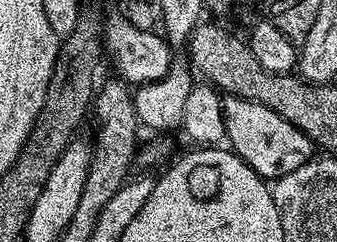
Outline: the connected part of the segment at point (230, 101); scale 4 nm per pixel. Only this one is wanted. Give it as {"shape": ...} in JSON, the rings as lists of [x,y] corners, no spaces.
{"shape":[[[227,96],[223,98],[223,115],[230,149],[264,180],[274,180],[289,172],[297,172],[297,168],[301,168],[301,164],[305,164],[316,153],[317,147],[309,135],[289,124],[289,120],[277,116],[273,108],[265,108],[265,104]]]}

